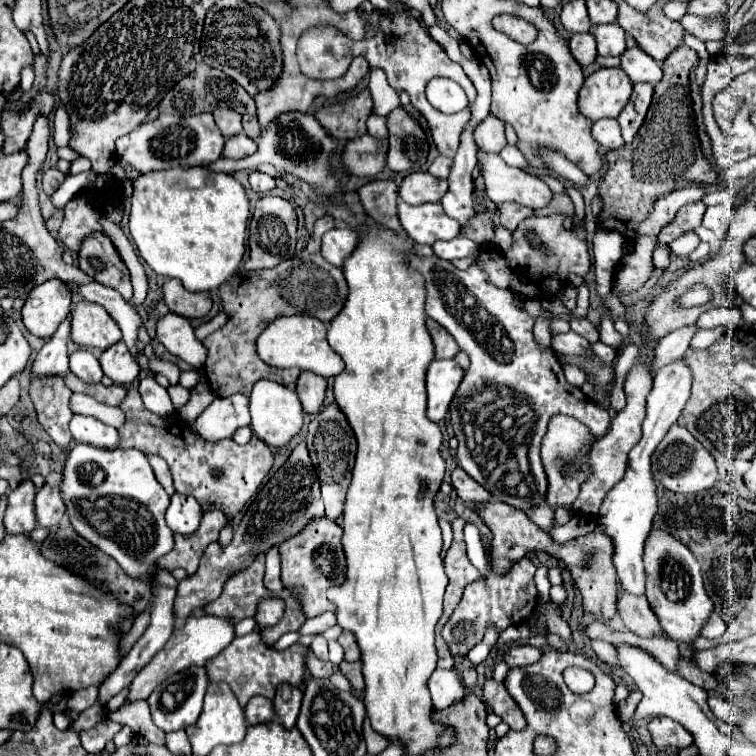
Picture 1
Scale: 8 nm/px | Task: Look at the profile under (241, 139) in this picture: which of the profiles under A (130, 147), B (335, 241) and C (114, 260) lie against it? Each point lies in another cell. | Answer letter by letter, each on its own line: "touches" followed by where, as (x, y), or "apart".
A: touches (223, 148)
B: apart
C: apart

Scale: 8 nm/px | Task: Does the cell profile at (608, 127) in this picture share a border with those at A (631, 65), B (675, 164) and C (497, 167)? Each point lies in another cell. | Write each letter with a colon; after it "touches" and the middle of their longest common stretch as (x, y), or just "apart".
A: apart
B: touches (617, 147)
C: apart

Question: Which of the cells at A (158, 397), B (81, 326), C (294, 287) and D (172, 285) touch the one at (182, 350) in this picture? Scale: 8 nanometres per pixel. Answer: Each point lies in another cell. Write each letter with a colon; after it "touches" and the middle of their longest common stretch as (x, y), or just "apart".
A: apart
B: apart
C: touches (207, 353)
D: touches (181, 315)

